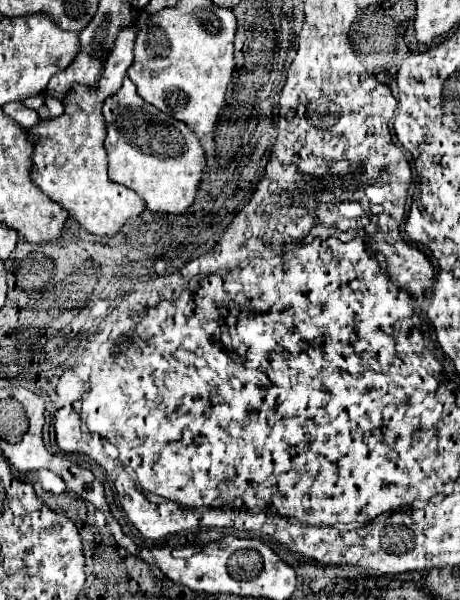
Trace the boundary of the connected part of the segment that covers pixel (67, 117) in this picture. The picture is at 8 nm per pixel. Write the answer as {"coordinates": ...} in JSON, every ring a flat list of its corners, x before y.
{"coordinates":[[132,23,120,29,114,49,108,55,108,61,102,67,100,79,96,85,74,85,70,93,62,99,64,113,60,117,50,117,38,121,38,125,28,131,34,137,32,151,32,169,30,177,34,185,46,193,52,201,62,205,70,217,78,221,82,229,92,235,114,235,122,229,128,217,140,215,146,205,144,201,124,185,112,183,106,173,106,149,104,149,104,121,102,121,102,101,114,95,126,69,132,65,134,37,138,33,138,23]]}

